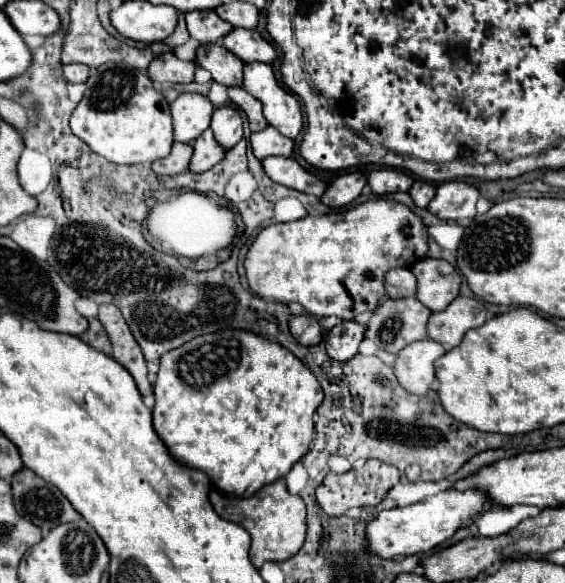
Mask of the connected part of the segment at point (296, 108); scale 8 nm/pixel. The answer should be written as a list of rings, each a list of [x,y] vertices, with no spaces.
[[[264,62],[244,64],[242,88],[262,102],[264,116],[270,126],[274,126],[288,138],[296,138],[302,132],[304,120],[300,102],[292,92],[284,90],[270,64]]]

